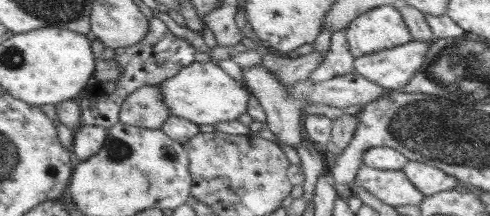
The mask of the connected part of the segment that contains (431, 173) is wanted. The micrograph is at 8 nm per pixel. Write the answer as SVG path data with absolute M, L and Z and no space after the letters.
M408 161L402 171L425 197L453 190L458 185L453 175L441 171L439 167L419 161Z

